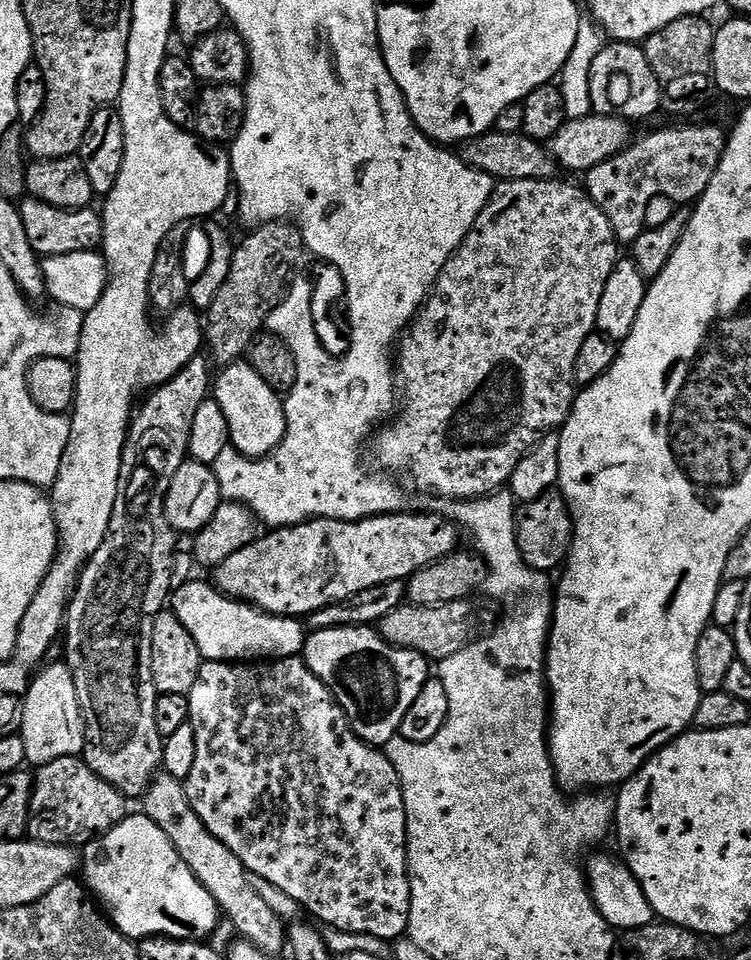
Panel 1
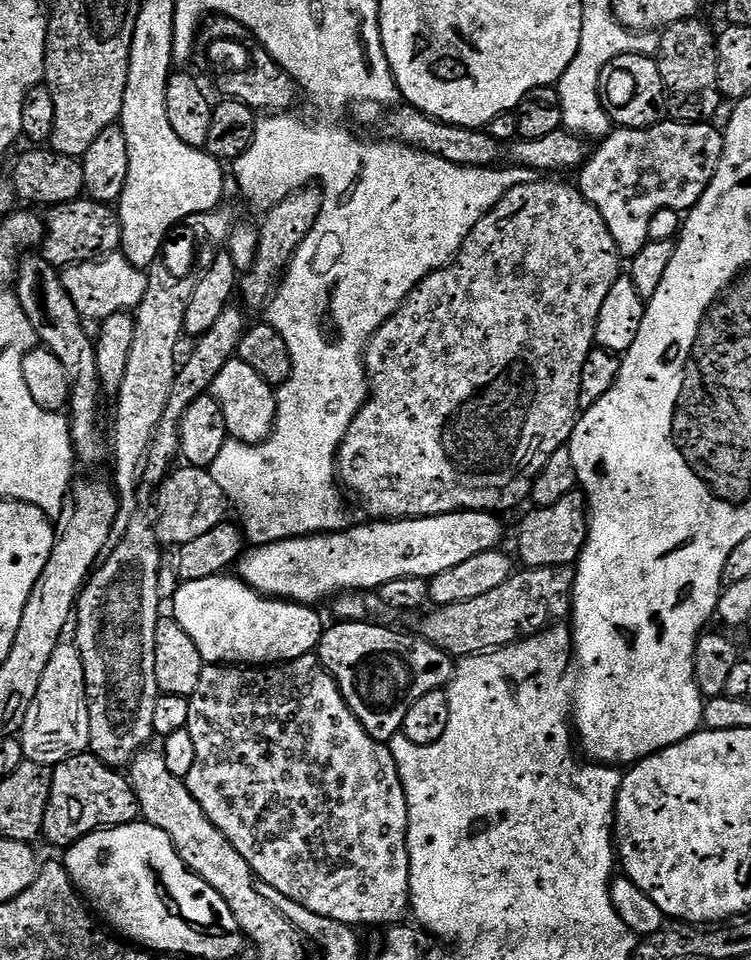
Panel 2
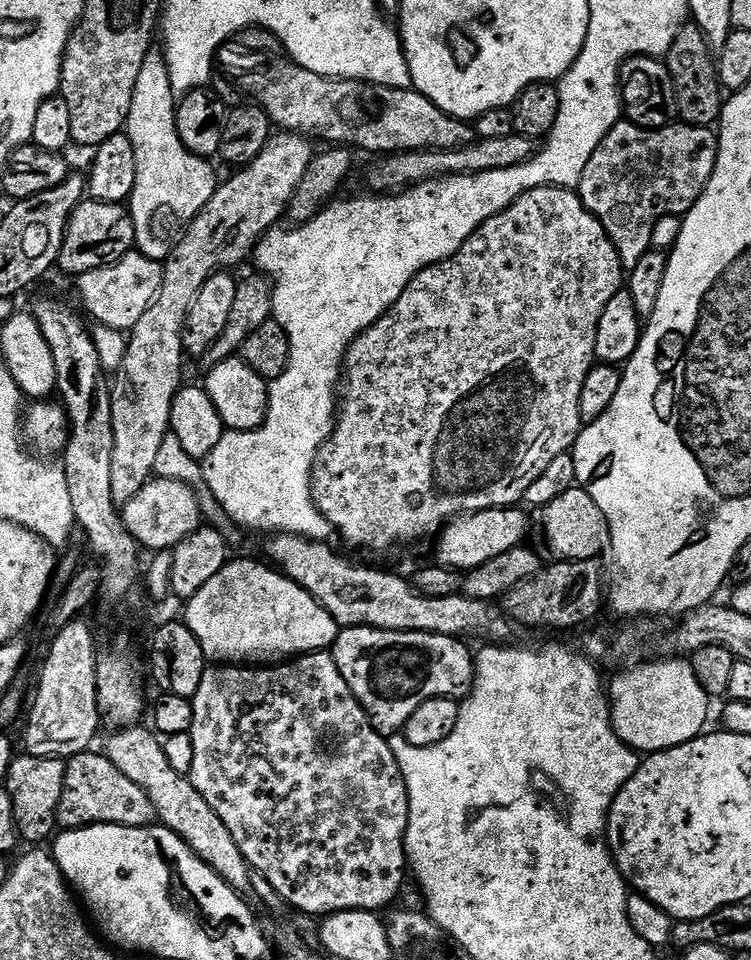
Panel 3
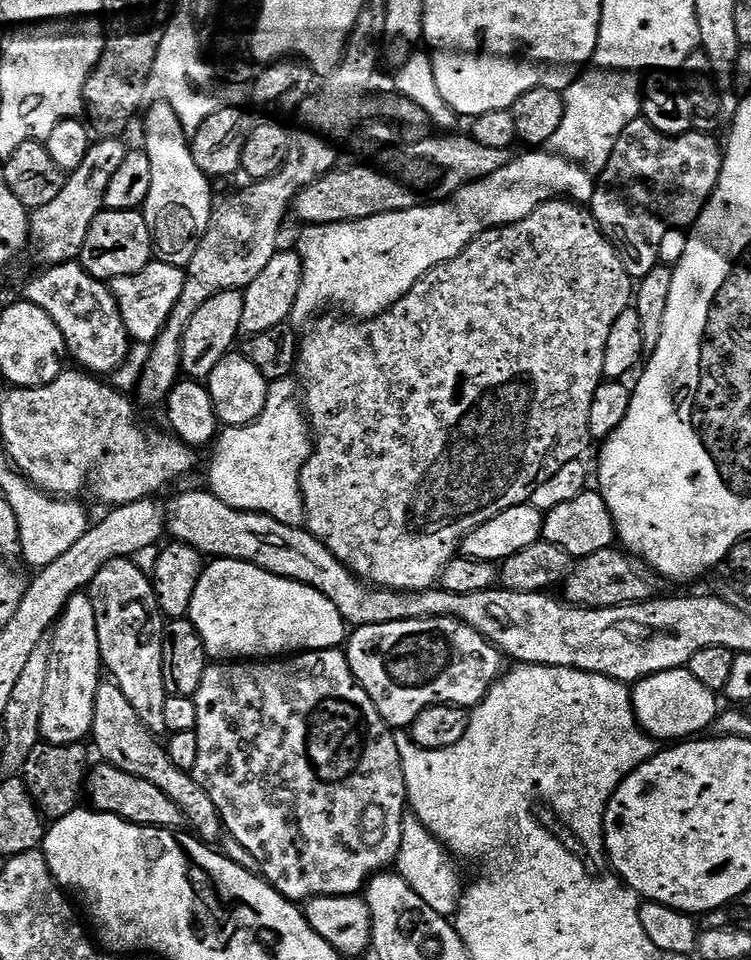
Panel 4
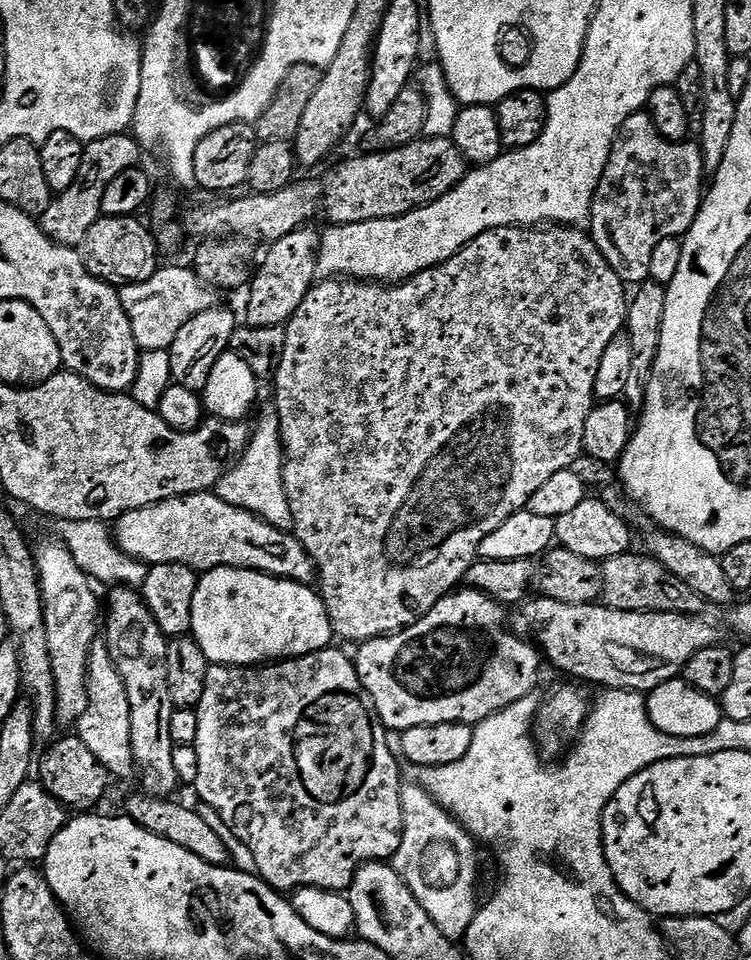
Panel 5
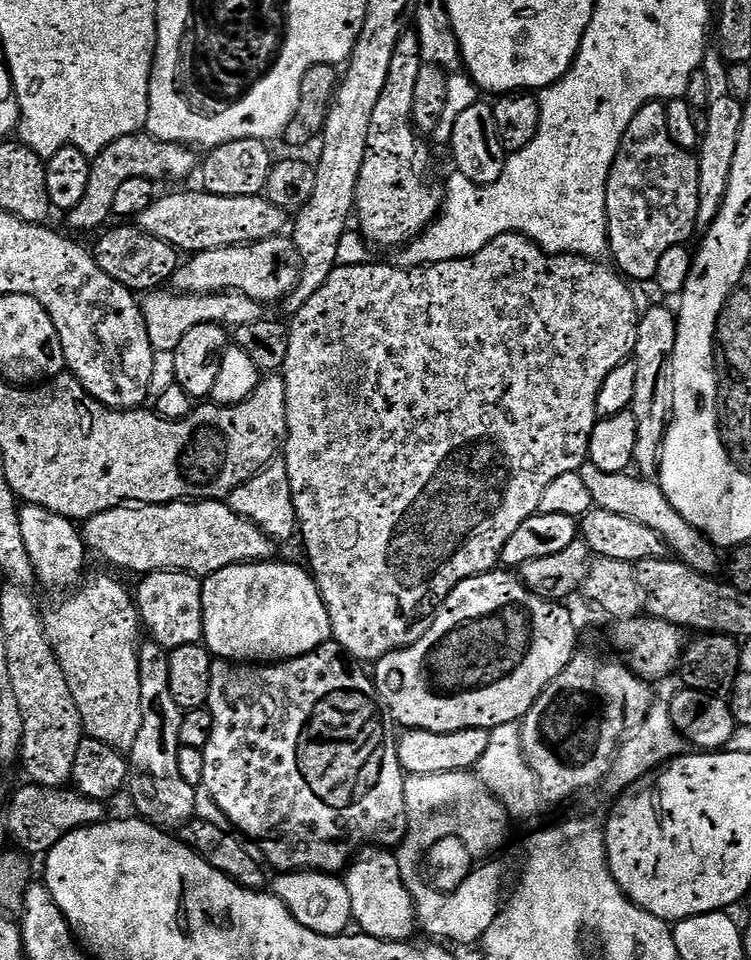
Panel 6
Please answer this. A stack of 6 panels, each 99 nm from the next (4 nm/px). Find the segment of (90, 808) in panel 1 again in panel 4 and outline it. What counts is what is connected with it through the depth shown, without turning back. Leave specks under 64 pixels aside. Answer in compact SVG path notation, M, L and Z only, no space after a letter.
M100 762L97 765L97 768L93 772L91 769L86 776L86 800L89 800L87 803L95 811L109 812L132 824L140 824L144 828L180 830L185 827L186 821L179 806L170 798L166 798L166 794L162 794L162 790L158 790L154 782L146 782L146 778L126 774L113 764Z

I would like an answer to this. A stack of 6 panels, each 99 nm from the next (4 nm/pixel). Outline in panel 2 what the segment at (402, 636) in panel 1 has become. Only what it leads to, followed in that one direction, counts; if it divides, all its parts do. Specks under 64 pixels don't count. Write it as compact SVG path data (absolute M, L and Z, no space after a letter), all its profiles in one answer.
M575 567L529 568L513 571L502 586L482 594L482 598L470 598L470 602L458 602L454 606L437 607L426 617L418 629L419 635L453 658L476 656L479 652L495 652L517 640L537 636L545 628L569 619L572 611L572 587L576 582Z

